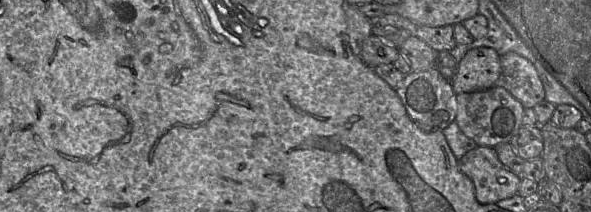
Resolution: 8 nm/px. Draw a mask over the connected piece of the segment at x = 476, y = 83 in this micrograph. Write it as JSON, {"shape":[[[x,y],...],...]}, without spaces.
{"shape":[[[477,47],[459,61],[450,83],[455,94],[477,92],[496,86],[500,74],[500,55],[492,48]]]}

